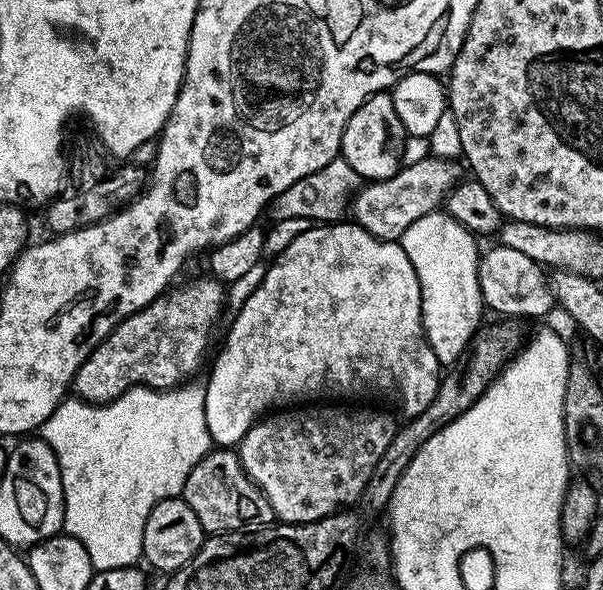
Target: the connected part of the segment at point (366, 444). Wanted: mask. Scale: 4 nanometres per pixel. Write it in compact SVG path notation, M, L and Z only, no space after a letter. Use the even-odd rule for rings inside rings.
M301 405L296 409L281 409L276 413L266 414L260 421L254 423L251 429L247 429L247 433L241 438L236 452L241 459L243 469L249 474L254 485L267 497L274 516L281 523L314 523L317 519L326 519L328 515L336 515L342 509L348 508L345 507L348 503L356 504L361 494L365 492L365 486L375 473L375 465L379 465L383 452L387 450L387 445L391 445L391 437L395 437L399 423L385 411L372 411L369 407L353 406L357 405Z

